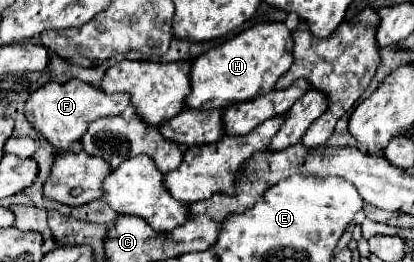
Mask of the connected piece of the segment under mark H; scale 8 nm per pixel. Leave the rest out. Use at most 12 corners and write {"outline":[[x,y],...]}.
{"outline":[[259,23],[197,57],[189,109],[269,93],[291,67],[285,23]]}

